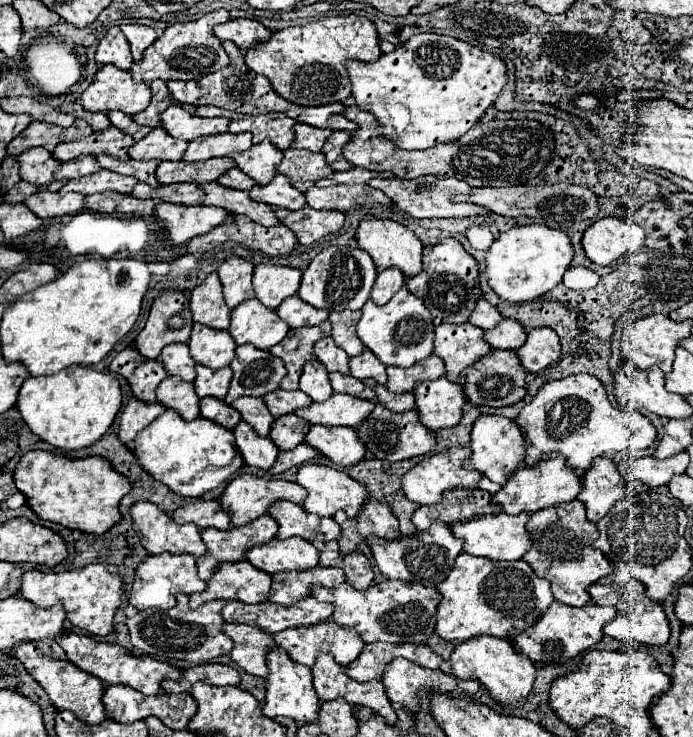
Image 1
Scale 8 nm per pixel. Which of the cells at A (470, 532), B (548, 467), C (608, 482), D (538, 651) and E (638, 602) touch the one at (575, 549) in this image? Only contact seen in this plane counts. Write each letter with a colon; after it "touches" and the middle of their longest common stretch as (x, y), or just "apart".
A: touches (530, 534)
B: touches (552, 505)
C: touches (585, 511)
D: touches (572, 606)
E: touches (588, 591)

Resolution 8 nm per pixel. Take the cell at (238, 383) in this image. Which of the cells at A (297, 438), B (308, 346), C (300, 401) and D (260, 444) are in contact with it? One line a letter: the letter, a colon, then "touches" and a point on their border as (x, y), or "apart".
A: apart
B: touches (282, 362)
C: touches (270, 392)
D: apart

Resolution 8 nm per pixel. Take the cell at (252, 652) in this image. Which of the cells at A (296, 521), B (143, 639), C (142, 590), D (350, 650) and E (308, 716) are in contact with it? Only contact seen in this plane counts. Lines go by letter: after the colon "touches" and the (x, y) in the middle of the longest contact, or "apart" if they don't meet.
A: apart
B: touches (229, 637)
C: apart
D: touches (275, 640)
E: touches (266, 661)

